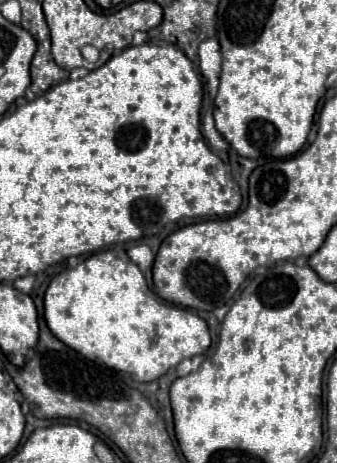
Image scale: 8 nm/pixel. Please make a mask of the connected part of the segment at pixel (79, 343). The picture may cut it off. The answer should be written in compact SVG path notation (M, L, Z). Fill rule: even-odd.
M109 248L89 255L76 268L60 272L52 278L44 294L44 318L50 332L66 346L84 358L124 372L136 382L152 382L164 376L182 360L204 354L210 346L210 332L206 322L196 311L174 306L158 298L146 284L144 274L128 258L124 248Z

